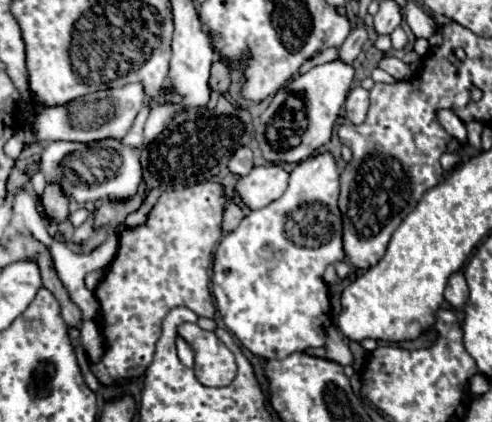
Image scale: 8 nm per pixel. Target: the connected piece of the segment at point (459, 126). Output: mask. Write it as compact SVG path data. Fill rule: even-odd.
M439 111L439 121L441 125L465 147L467 145L467 131L465 131L465 125L451 113L451 111Z

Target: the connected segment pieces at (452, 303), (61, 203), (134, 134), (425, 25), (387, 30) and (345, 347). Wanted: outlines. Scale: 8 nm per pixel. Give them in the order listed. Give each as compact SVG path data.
M455 273L449 283L447 283L447 289L445 289L445 301L447 305L453 309L453 311L461 311L465 307L469 299L469 289L467 289L467 283L465 283L465 277L463 273Z
M47 183L41 203L45 213L53 217L57 223L61 223L69 215L69 197L63 193L63 189L57 183Z
M145 103L145 107L143 107L143 111L137 115L131 131L125 135L125 139L121 139L123 145L127 145L127 147L141 147L141 143L143 143L143 125L145 125L145 119L147 119L147 115L149 115L149 109L151 109L151 105Z
M407 1L407 5L405 5L405 21L407 21L407 25L411 27L411 31L415 33L415 37L425 37L425 39L429 39L433 33L435 33L435 29L437 29L437 23L433 21L433 17L423 9L423 7L419 7L415 1Z
M381 1L377 15L373 17L373 25L377 35L391 35L401 23L401 9L395 1Z
M329 325L329 329L327 329L325 349L327 349L329 361L335 361L339 365L351 365L353 363L353 355L349 351L349 339L341 331L337 331L335 325Z

